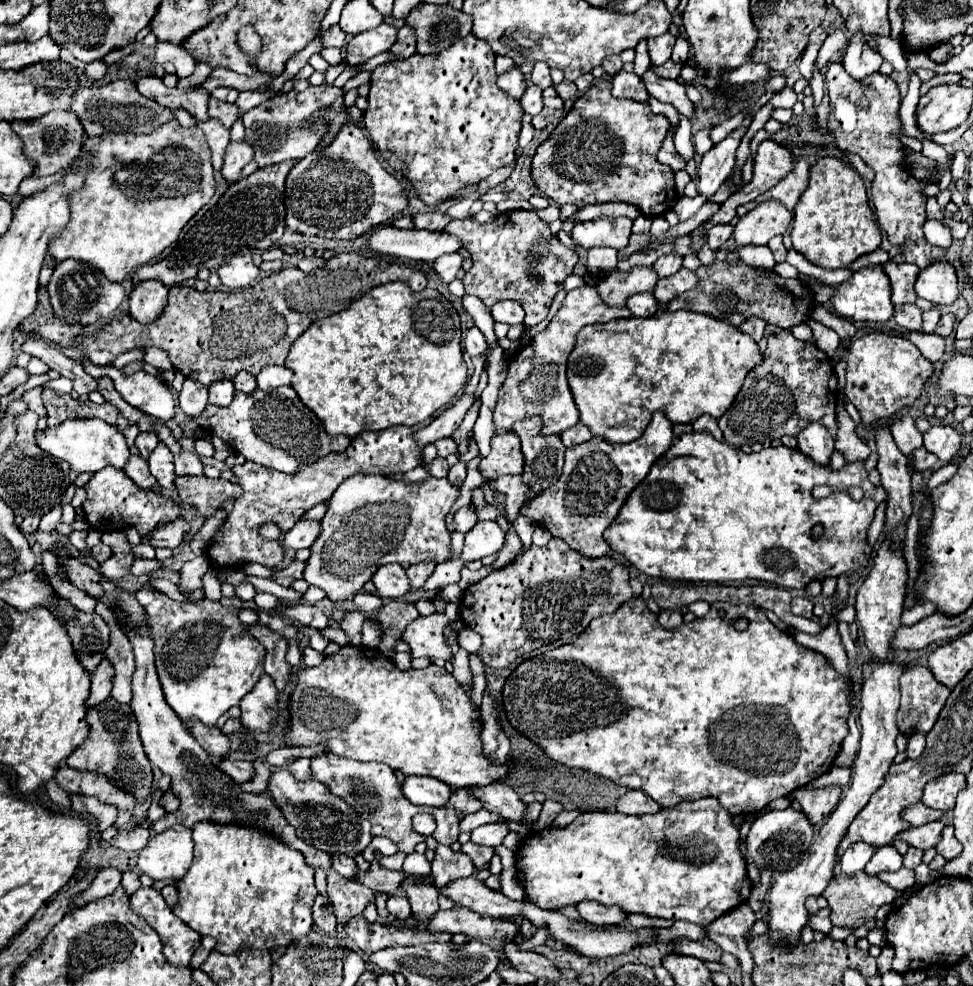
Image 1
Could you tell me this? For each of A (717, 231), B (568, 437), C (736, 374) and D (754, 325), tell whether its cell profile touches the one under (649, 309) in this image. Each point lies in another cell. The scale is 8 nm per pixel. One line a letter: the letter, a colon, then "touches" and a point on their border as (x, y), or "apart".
A: apart
B: apart
C: touches (646, 316)
D: apart

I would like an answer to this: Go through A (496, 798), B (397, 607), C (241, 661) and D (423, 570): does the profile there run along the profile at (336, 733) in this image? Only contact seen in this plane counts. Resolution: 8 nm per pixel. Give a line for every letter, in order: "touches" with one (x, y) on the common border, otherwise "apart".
A: touches (484, 785)
B: touches (383, 653)
C: apart
D: apart

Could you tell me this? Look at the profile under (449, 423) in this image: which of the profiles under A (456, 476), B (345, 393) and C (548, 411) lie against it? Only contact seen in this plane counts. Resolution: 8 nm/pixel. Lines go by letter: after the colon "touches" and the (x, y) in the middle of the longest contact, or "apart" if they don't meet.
A: apart
B: touches (437, 412)
C: apart

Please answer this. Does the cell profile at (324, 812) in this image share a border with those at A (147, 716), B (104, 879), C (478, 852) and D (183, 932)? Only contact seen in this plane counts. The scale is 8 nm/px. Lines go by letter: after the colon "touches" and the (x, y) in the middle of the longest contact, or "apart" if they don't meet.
A: touches (294, 827)
B: apart
C: apart
D: apart

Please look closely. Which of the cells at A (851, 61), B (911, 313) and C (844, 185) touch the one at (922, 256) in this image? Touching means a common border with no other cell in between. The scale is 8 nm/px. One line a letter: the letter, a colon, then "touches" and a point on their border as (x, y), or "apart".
A: touches (853, 76)
B: apart
C: touches (874, 216)

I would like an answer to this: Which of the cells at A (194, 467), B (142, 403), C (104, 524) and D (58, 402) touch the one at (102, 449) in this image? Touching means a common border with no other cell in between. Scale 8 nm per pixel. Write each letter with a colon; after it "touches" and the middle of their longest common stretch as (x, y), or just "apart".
A: apart
B: apart
C: touches (108, 466)
D: touches (83, 418)

